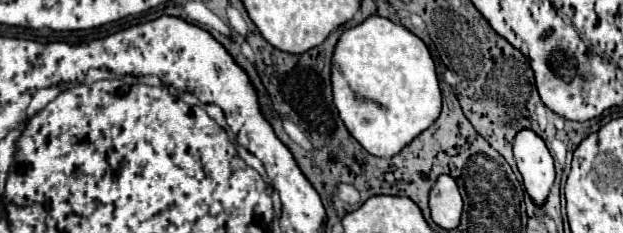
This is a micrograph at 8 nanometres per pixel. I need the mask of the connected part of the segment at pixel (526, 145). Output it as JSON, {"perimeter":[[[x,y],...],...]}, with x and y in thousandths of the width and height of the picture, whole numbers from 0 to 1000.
{"perimeter":[[[836,554],[823,597],[823,648],[846,828],[859,871],[872,871],[891,777],[888,674],[875,605],[856,554]]]}

